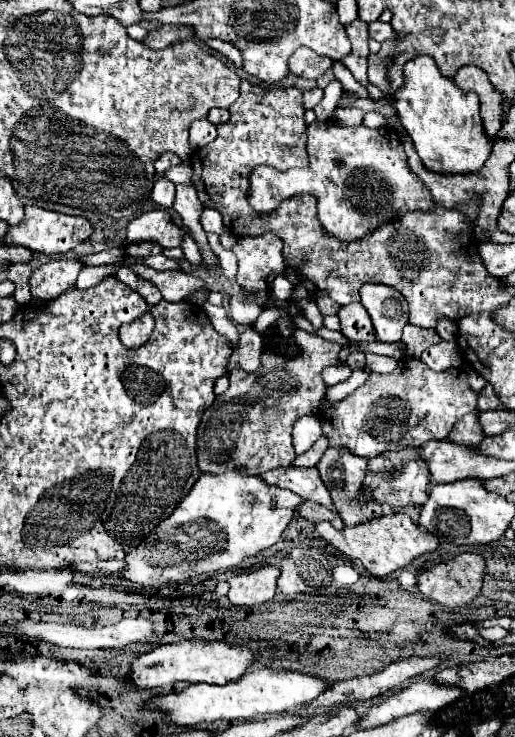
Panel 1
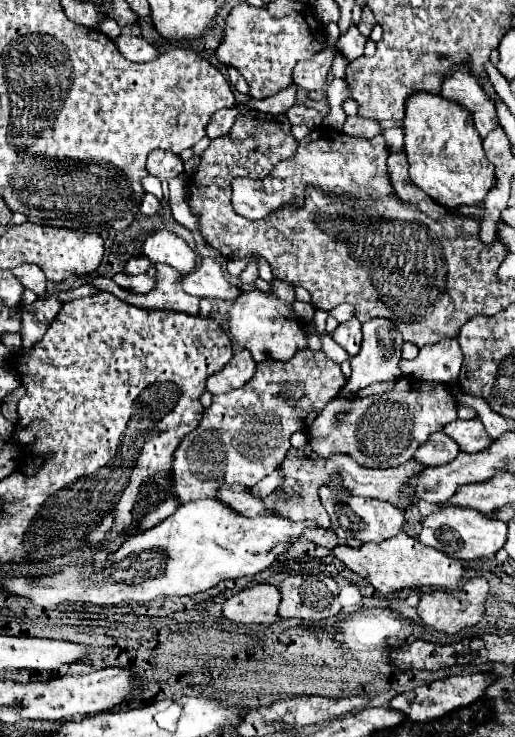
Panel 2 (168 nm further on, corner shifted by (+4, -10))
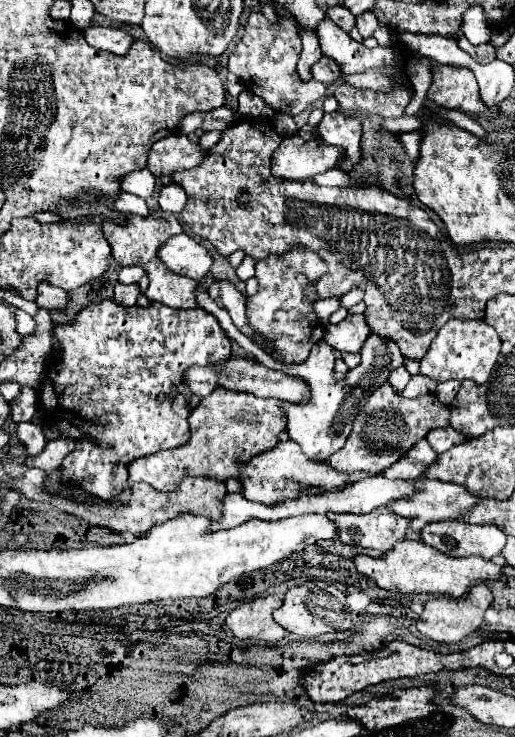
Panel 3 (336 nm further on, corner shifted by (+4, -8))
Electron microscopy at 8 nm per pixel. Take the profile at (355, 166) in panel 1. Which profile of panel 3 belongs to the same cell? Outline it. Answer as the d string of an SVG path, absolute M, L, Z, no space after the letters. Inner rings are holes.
M288 136L274 152L272 172L284 180L310 180L316 174L338 168L344 160L344 150L330 146L320 138L304 140L302 136Z

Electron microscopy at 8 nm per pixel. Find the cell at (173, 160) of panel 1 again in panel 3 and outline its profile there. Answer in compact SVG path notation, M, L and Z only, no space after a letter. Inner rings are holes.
M186 134L172 136L168 140L160 140L150 148L148 154L148 170L156 176L172 176L178 170L196 168L202 162L204 152L198 144L192 144Z

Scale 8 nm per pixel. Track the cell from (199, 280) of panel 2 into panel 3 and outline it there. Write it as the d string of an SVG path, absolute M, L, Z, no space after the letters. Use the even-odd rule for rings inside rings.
M216 280L216 282L220 286L220 302L228 310L228 314L232 316L232 322L236 324L236 328L240 332L244 332L246 336L252 338L254 330L246 326L246 296L230 280Z

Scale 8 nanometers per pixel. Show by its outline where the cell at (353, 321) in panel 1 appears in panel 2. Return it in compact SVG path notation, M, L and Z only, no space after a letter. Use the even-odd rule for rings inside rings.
M356 318L340 324L332 334L332 340L338 342L350 356L356 356L360 350L360 342L362 342L362 332L360 332L360 322Z

